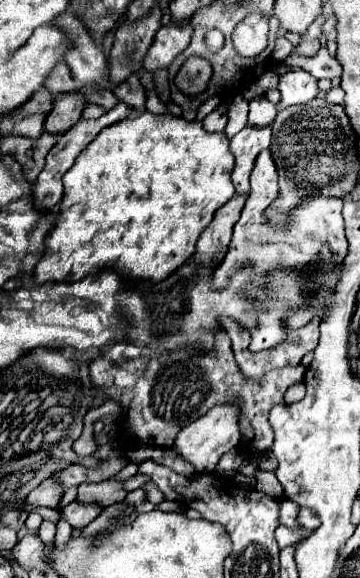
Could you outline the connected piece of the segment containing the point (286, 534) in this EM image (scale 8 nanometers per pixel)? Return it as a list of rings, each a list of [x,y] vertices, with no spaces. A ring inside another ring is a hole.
[[[280,525],[280,527],[276,529],[276,541],[278,541],[280,549],[284,549],[284,547],[288,547],[288,545],[292,545],[292,543],[308,537],[308,535],[310,535],[308,529],[306,529],[306,531],[296,531],[296,529],[288,529],[288,527],[284,527],[284,525]]]

